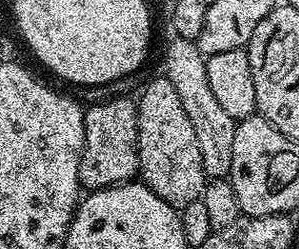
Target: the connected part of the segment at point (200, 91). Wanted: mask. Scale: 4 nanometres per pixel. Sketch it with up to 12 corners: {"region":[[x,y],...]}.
{"region":[[173,38],[163,78],[182,101],[209,180],[228,179],[237,120],[214,98],[206,56]]}

